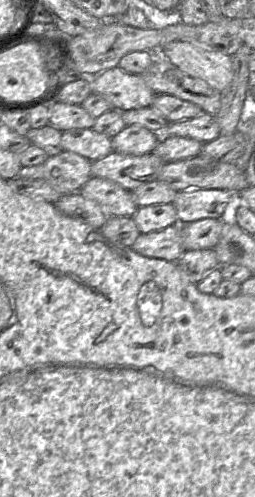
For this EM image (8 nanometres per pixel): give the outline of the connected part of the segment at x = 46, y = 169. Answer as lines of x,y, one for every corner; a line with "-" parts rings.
62,151
49,156
42,164
43,178
60,193
79,192
82,186
92,177
92,162
74,152

